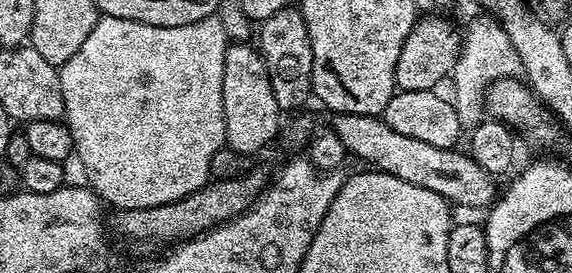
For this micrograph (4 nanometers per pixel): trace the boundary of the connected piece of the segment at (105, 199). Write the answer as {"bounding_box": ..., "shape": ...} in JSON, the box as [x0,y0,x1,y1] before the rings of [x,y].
{"bounding_box":[59,16,231,210],"shape":[[[115,16],[98,17],[95,28],[91,28],[91,36],[83,40],[79,52],[71,56],[59,68],[62,84],[62,100],[65,101],[64,121],[73,137],[73,149],[82,164],[80,169],[85,172],[88,185],[102,203],[113,205],[117,210],[142,210],[152,206],[162,206],[183,200],[196,190],[202,190],[210,181],[209,170],[214,169],[213,157],[225,146],[225,113],[223,112],[223,60],[225,50],[231,43],[223,32],[221,19],[214,16],[204,18],[195,24],[182,26],[156,26],[143,24],[135,20],[123,20]]]}

